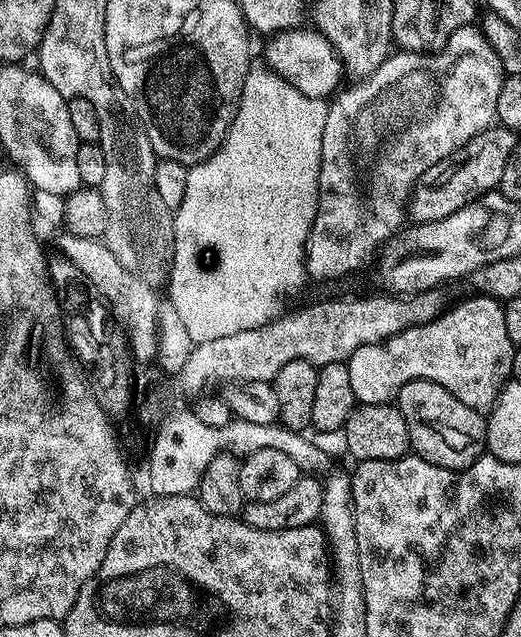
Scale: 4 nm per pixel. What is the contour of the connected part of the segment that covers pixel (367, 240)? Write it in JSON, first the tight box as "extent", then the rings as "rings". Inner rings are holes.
{"extent":[305,23,505,281],"rings":[[[469,23],[458,28],[447,39],[446,46],[440,52],[427,55],[421,52],[396,51],[394,54],[388,56],[385,62],[381,62],[381,66],[377,66],[374,74],[366,77],[362,83],[352,83],[355,84],[352,88],[345,89],[346,87],[344,87],[328,103],[327,117],[325,118],[325,134],[321,134],[319,205],[317,206],[317,214],[311,227],[311,233],[307,239],[307,259],[305,261],[308,277],[312,281],[314,279],[333,280],[337,276],[347,275],[351,270],[357,269],[365,260],[369,259],[374,251],[376,253],[381,245],[385,244],[396,232],[404,227],[404,204],[411,189],[414,188],[416,182],[421,178],[421,174],[425,174],[425,170],[429,170],[429,166],[441,162],[446,156],[453,154],[461,146],[465,146],[465,142],[469,142],[469,138],[481,134],[481,130],[490,128],[496,123],[497,94],[501,94],[501,86],[503,85],[504,79],[505,73],[501,62],[497,58],[493,46],[487,41],[482,27],[476,26],[474,23]]]}

